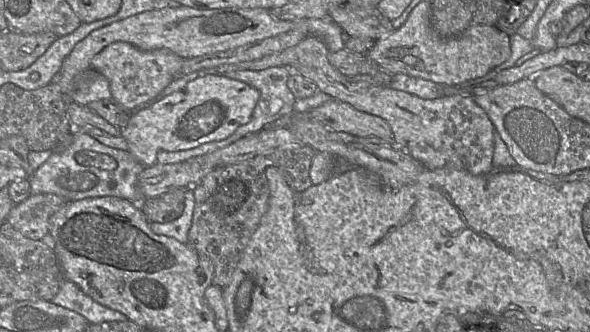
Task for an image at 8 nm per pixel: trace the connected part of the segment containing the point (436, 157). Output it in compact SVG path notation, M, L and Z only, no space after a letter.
M307 67L289 68L317 85L320 92L328 94L331 99L351 105L353 108L383 118L391 127L393 139L397 145L419 161L425 169L455 168L468 171L473 175L488 173L493 168L495 127L488 114L471 96L451 95L436 99L422 99L405 91L390 87L373 86L369 89L350 91L343 84L330 80L321 71Z

